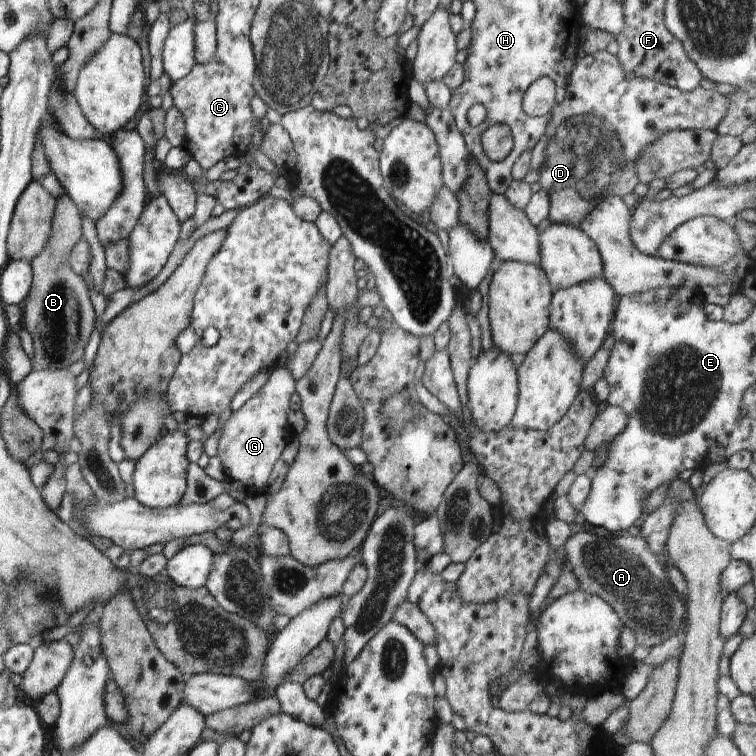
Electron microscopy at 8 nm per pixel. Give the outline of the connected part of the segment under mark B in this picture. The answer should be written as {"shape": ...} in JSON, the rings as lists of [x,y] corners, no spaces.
{"shape":[[[65,194],[57,198],[55,213],[51,224],[51,233],[49,234],[44,250],[31,260],[33,270],[33,281],[30,292],[22,304],[23,309],[23,326],[32,334],[34,344],[44,348],[51,360],[54,362],[53,368],[68,369],[71,364],[77,360],[82,360],[84,347],[87,345],[89,336],[96,324],[96,314],[90,302],[88,286],[82,279],[82,276],[76,274],[69,265],[69,256],[72,247],[83,236],[82,214],[72,202],[72,199]]]}

